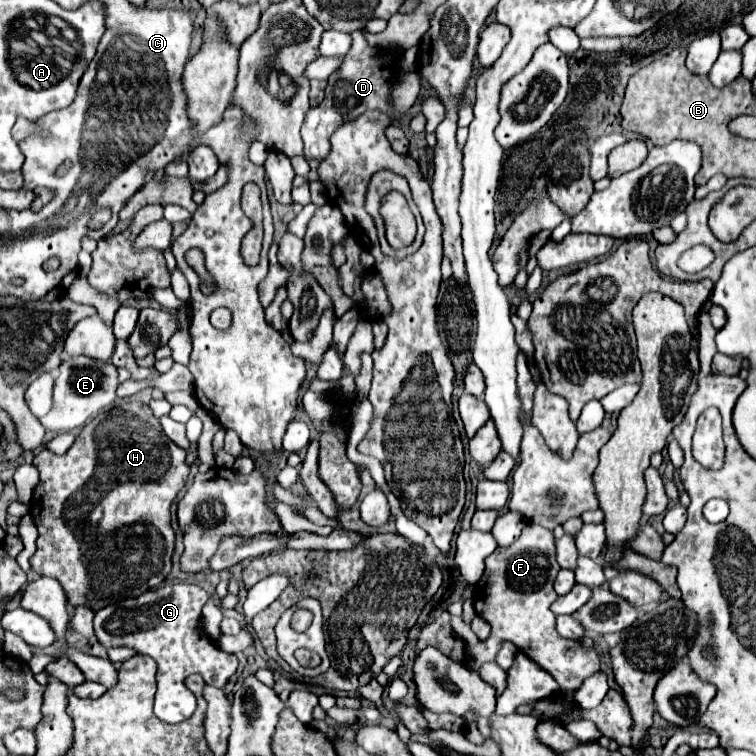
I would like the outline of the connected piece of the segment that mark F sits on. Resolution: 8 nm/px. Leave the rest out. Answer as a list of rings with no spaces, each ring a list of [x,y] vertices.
[[[536,524],[524,526],[520,538],[514,544],[510,544],[506,548],[496,548],[486,558],[486,570],[484,570],[480,582],[476,584],[472,600],[474,600],[474,608],[476,608],[478,616],[482,616],[492,626],[492,634],[488,636],[488,640],[478,642],[474,648],[468,648],[468,652],[466,652],[468,668],[478,672],[486,662],[496,660],[496,654],[500,652],[504,642],[512,642],[530,660],[534,660],[538,666],[542,666],[546,672],[550,672],[556,678],[556,682],[560,684],[562,690],[578,688],[588,676],[592,676],[594,672],[600,670],[600,658],[598,658],[596,650],[584,648],[578,640],[564,640],[556,632],[556,622],[554,622],[556,616],[550,610],[550,606],[558,598],[558,594],[554,592],[554,578],[556,578],[558,570],[560,570],[560,566],[556,562],[554,536],[552,536],[552,532],[548,528],[542,528],[542,526],[536,526]]]

